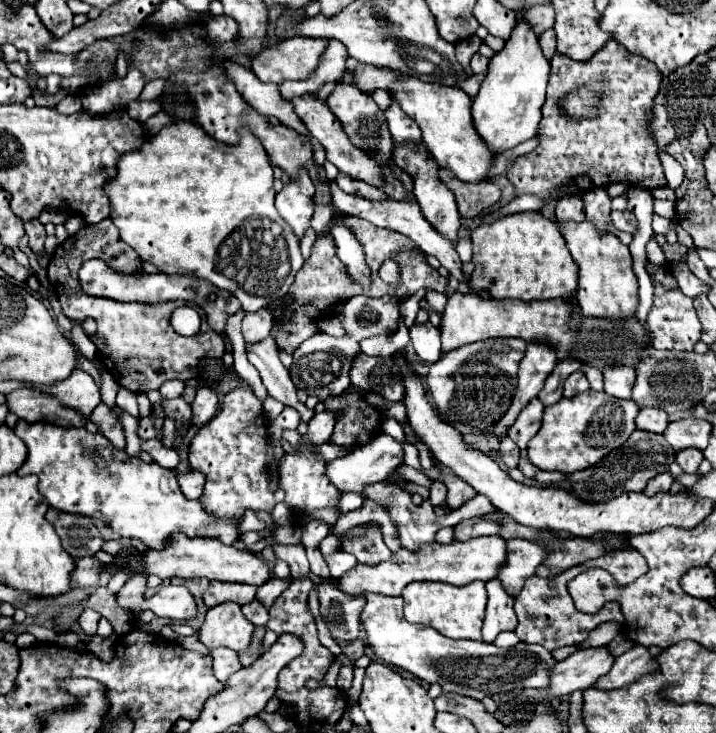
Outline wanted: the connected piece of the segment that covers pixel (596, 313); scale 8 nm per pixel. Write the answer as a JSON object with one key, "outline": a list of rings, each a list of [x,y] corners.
{"outline":[[[569,222],[559,224],[567,248],[579,266],[579,286],[577,286],[577,302],[583,316],[589,318],[607,318],[607,320],[629,320],[635,316],[639,306],[637,296],[637,276],[633,272],[633,262],[629,248],[613,234],[595,232],[593,224],[585,222]]]}

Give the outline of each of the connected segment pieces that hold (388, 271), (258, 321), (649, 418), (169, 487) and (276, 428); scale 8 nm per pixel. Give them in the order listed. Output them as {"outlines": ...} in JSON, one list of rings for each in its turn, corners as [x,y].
{"outlines":[[[[387,258],[381,268],[379,268],[379,276],[385,284],[389,284],[391,288],[395,288],[399,284],[399,278],[401,278],[401,272],[399,272],[399,264],[395,258]]],[[[267,308],[253,312],[253,314],[245,314],[243,318],[243,338],[245,344],[257,344],[261,340],[265,340],[271,332],[271,324],[273,324],[273,316]]],[[[641,408],[639,416],[635,420],[635,426],[639,430],[661,434],[667,428],[667,414],[659,408]]],[[[25,420],[17,422],[15,434],[25,442],[29,450],[27,460],[17,470],[17,474],[37,474],[39,492],[55,510],[97,518],[103,524],[111,526],[115,534],[127,538],[139,538],[149,548],[163,548],[171,532],[185,532],[187,536],[219,538],[223,544],[233,544],[239,538],[237,524],[233,520],[215,520],[211,518],[211,514],[203,510],[199,500],[187,500],[183,496],[173,470],[167,470],[157,462],[143,462],[139,456],[129,456],[123,448],[113,446],[101,434],[91,434],[85,428],[61,428],[43,422],[29,424]]],[[[284,406],[283,411],[271,422],[268,428],[271,440],[280,441],[284,430],[297,429],[300,423],[300,416],[298,412],[288,406]]]]}

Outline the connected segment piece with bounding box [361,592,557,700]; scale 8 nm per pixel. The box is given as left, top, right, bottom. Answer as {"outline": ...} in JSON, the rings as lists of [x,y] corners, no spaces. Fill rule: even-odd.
{"outline":[[[367,592],[365,600],[361,622],[367,630],[367,642],[373,646],[373,652],[389,666],[399,666],[429,684],[439,682],[443,692],[455,692],[483,700],[485,696],[509,692],[515,688],[549,686],[549,670],[557,660],[547,648],[539,644],[519,642],[513,648],[499,648],[489,642],[445,638],[433,628],[407,622],[403,616],[401,596],[381,596]]]}

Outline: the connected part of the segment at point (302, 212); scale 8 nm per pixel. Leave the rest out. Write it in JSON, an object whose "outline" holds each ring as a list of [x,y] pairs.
{"outline":[[[299,180],[299,184],[287,184],[275,198],[275,208],[281,218],[293,228],[293,234],[303,240],[305,230],[311,226],[313,208],[311,200],[311,180]]]}

